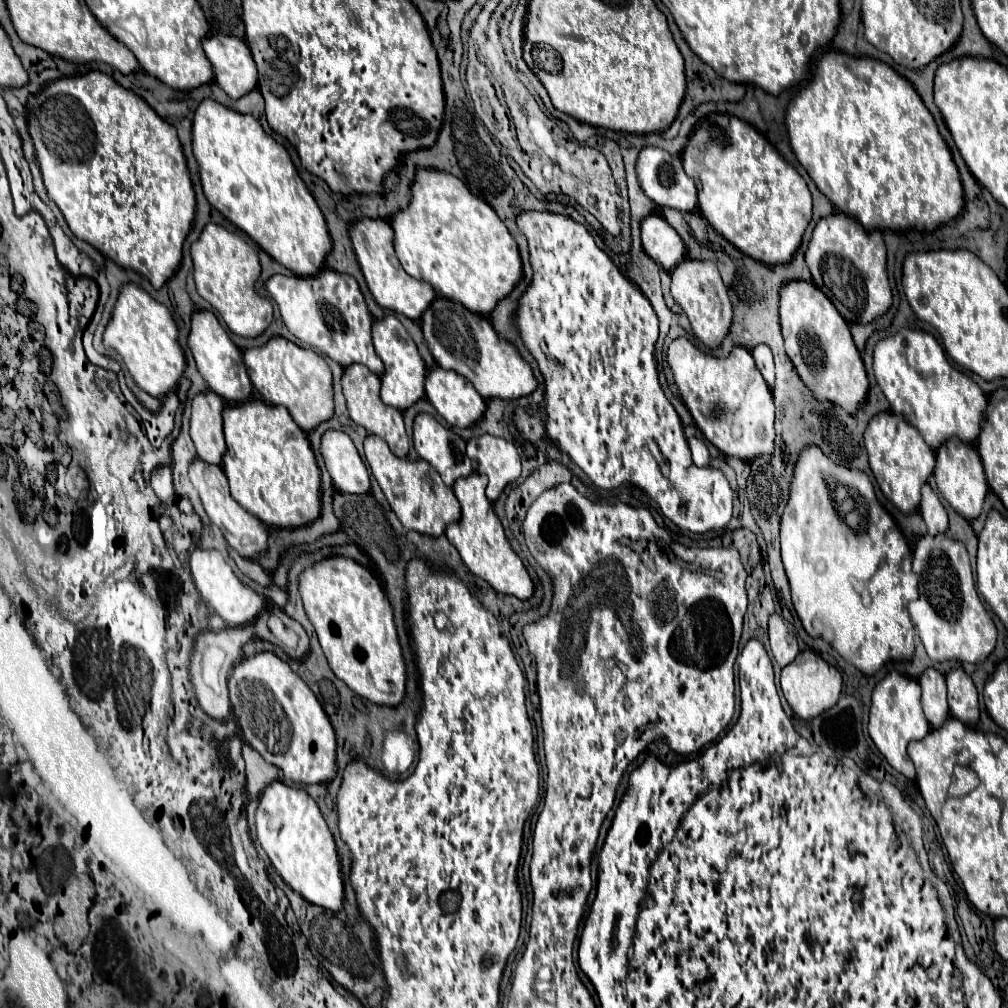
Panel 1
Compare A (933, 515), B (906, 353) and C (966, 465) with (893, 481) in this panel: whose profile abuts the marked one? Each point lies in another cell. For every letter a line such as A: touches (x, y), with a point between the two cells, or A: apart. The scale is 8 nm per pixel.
A: touches (920, 496)
B: touches (915, 428)
C: touches (934, 462)

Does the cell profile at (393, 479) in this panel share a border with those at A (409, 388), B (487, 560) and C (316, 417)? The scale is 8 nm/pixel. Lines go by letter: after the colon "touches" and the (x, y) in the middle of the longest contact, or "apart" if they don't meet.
A: apart
B: touches (460, 511)
C: apart

